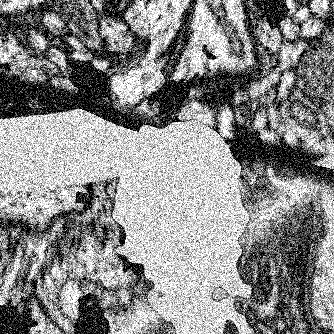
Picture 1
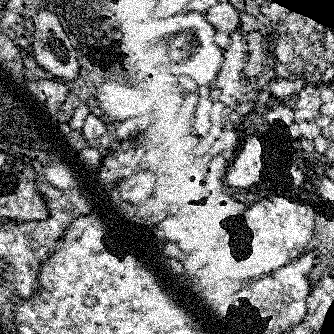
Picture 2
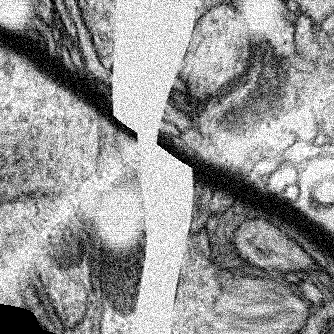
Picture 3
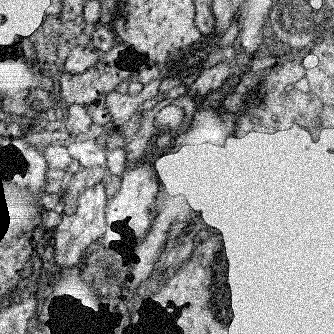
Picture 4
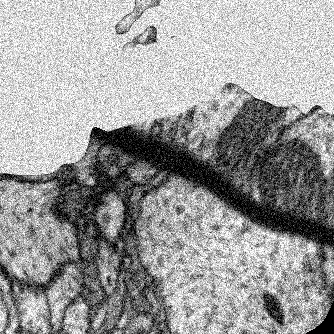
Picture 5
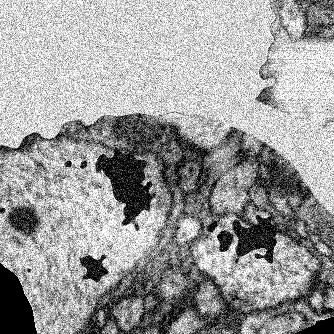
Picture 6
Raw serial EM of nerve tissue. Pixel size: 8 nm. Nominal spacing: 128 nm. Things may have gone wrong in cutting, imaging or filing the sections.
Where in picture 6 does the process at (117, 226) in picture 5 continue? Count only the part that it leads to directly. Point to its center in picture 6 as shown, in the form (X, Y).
(188, 227)

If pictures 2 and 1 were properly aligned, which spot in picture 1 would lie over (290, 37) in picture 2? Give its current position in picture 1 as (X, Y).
(330, 79)

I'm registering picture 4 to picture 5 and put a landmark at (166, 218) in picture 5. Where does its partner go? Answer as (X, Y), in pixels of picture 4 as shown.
(249, 121)

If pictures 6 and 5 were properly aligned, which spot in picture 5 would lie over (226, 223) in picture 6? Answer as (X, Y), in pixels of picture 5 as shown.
(52, 187)

